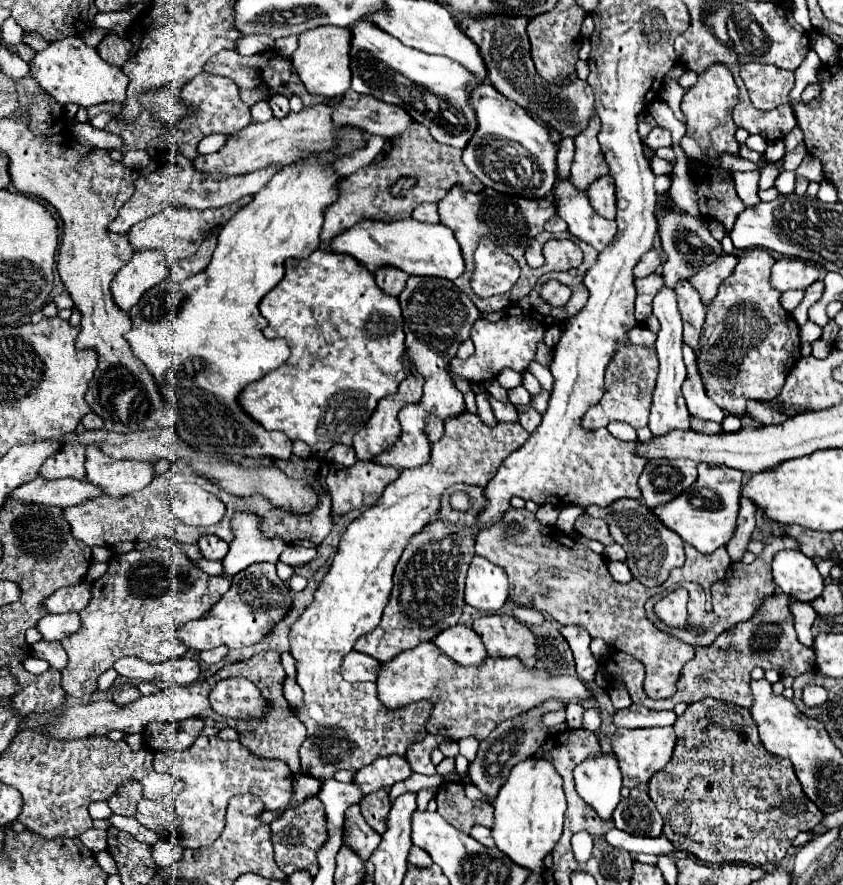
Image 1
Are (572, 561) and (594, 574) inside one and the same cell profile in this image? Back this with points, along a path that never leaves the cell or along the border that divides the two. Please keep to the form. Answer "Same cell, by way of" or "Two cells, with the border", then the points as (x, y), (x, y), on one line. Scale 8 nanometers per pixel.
Same cell, by way of (587, 576)

